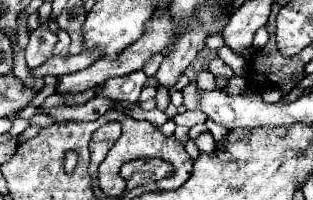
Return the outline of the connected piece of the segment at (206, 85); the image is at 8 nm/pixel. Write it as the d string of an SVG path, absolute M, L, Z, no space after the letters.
M198 71L196 85L198 85L200 91L214 91L216 89L216 79L210 71Z

